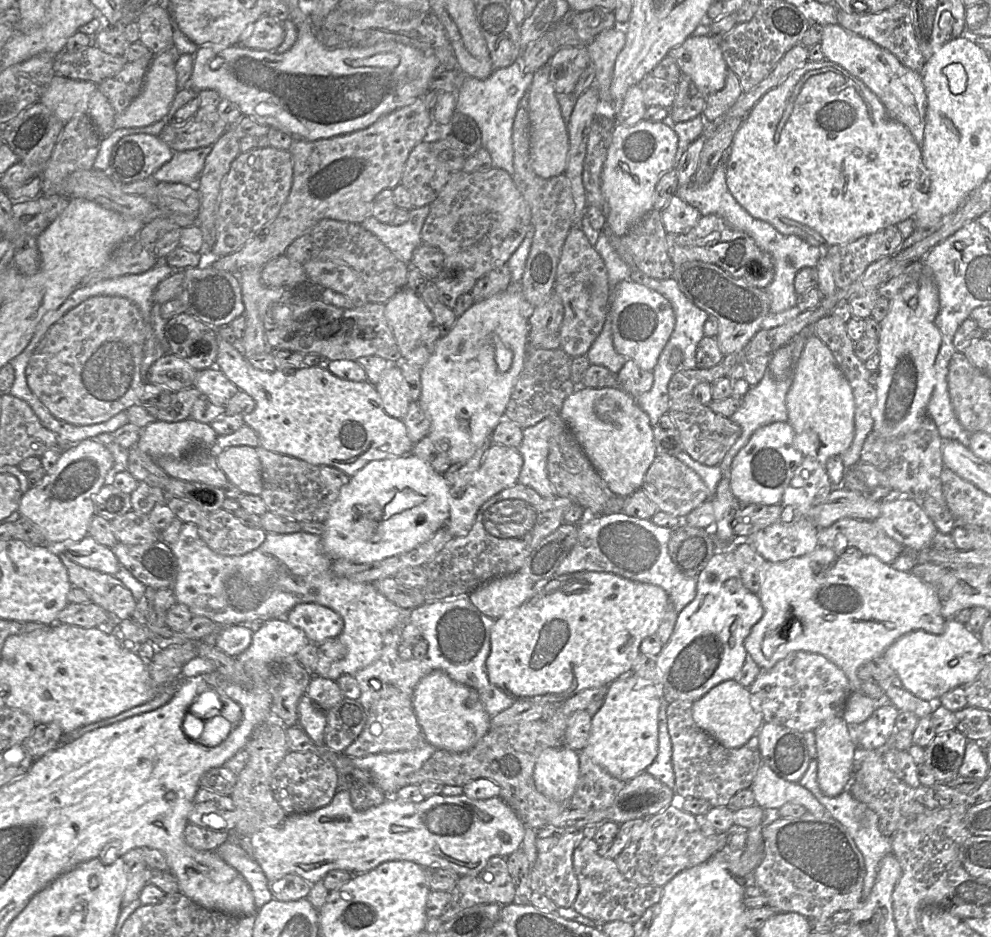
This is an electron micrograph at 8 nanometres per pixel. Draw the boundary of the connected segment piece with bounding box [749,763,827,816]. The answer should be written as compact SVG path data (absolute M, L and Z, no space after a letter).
M763 763L749 788L754 793L756 805L763 809L779 809L785 803L792 802L804 806L807 812L816 816L827 813L825 807L809 790L798 782L784 780Z

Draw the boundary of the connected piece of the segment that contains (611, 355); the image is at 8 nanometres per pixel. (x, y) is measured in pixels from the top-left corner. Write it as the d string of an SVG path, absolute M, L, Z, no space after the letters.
M610 312L607 315L600 334L585 356L590 364L604 366L614 374L617 374L627 361L625 356L615 350Z

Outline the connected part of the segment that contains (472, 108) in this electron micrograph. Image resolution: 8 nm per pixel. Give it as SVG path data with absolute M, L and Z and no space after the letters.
M518 62L504 68L494 70L486 79L463 77L457 92L455 111L471 117L481 132L482 148L486 149L492 159L492 167L504 169L511 176L514 174L514 152L512 143L513 123L523 95L528 91L534 73L522 70Z

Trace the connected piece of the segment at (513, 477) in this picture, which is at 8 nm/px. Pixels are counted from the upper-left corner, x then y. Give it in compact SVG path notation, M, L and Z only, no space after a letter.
M491 444L487 452L484 455L484 459L480 467L473 474L473 478L460 497L454 496L444 478L443 474L437 473L427 462L413 455L412 453L401 456L386 458L382 460L373 460L368 462L362 469L360 469L354 476L350 478L350 481L344 485L338 498L330 508L327 519L324 521L325 532L322 535L323 549L332 558L344 558L354 563L370 563L375 561L381 561L386 558L396 556L402 553L407 553L420 544L429 540L440 528L446 526L449 532L454 537L466 536L472 529L477 513L482 505L487 502L494 495L503 491L504 489L513 487L518 483L518 477L523 466L523 457L516 447L505 446L502 444Z

